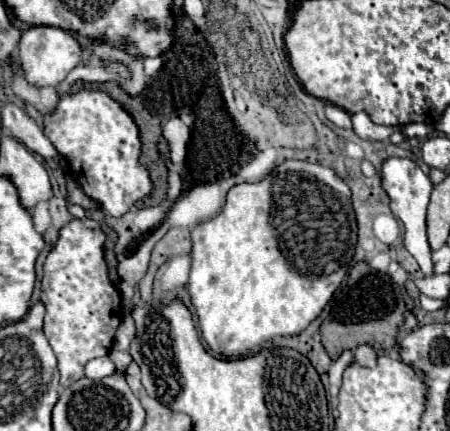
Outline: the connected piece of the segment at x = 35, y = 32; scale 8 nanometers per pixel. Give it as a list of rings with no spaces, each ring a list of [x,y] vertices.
[[[31,26],[23,32],[21,42],[19,42],[19,58],[21,58],[21,68],[25,72],[25,78],[35,84],[35,86],[53,86],[79,64],[81,60],[81,46],[77,38],[61,28],[55,26]]]

